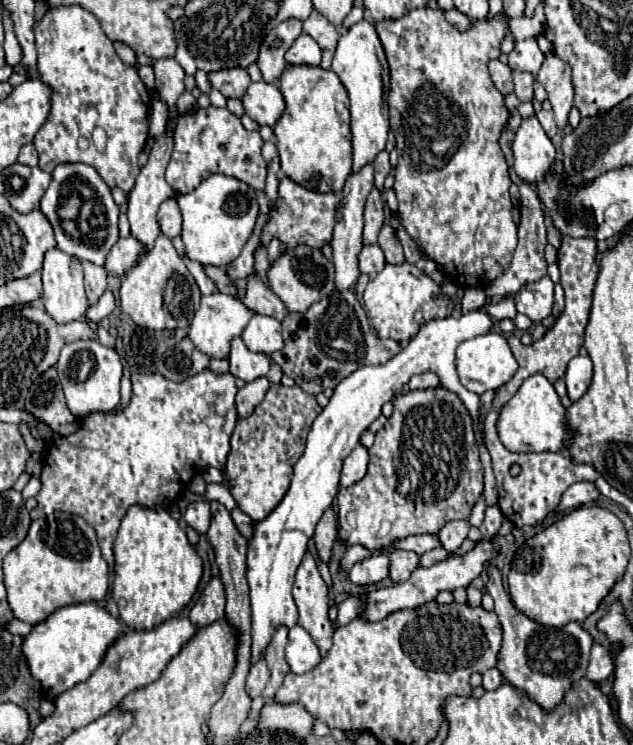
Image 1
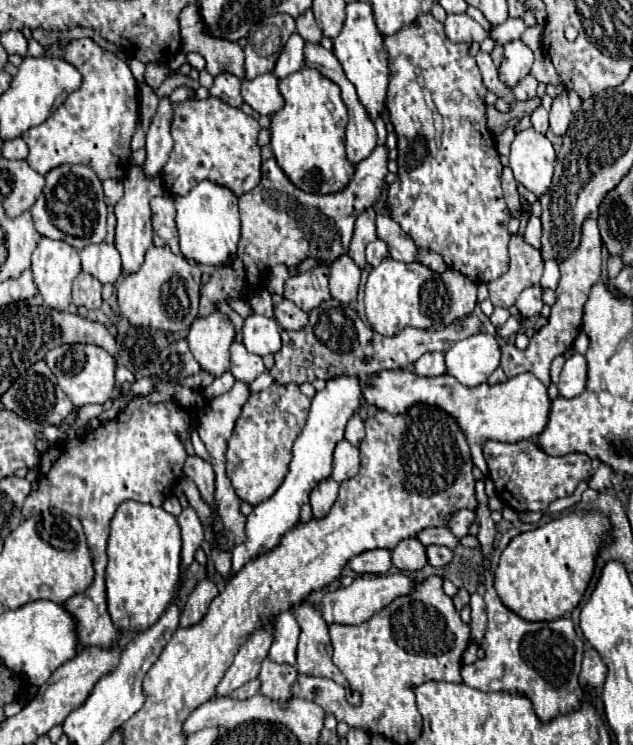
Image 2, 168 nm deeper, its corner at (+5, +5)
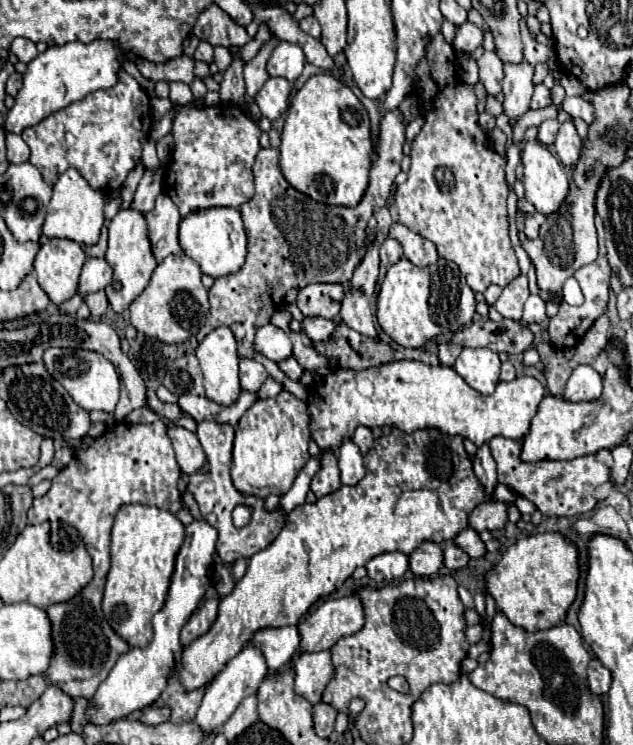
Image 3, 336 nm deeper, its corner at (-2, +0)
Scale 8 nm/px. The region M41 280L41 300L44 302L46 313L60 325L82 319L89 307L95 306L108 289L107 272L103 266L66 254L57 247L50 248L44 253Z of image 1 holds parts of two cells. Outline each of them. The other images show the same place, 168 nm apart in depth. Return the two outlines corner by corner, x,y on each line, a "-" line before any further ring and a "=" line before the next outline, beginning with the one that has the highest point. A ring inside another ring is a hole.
57,247
50,248
44,253
43,267
41,268
43,283
41,300
44,302
46,313
60,325
82,319
89,309
81,261
81,258
66,254
=
87,260
81,261
83,269
83,280
85,287
85,294
89,302
89,307
95,306
98,299
101,298
108,289
107,272
104,271
103,266
92,264

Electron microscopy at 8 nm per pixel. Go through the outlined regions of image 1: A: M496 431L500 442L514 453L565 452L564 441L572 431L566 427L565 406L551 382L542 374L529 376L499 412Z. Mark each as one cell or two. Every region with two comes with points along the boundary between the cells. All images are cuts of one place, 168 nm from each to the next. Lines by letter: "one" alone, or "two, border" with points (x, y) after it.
A: one

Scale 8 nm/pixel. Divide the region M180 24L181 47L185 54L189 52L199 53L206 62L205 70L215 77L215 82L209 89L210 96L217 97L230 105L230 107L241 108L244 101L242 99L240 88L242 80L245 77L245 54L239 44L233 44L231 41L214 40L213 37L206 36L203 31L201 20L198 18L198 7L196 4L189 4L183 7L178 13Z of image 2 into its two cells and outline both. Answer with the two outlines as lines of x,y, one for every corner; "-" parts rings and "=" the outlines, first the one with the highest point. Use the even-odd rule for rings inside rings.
189,4
178,13
180,24
181,47
185,54
199,53
206,62
205,70
211,76
231,73
239,80
245,77
245,54
239,44
231,41
214,40
206,36
201,20
198,18
198,7
=
221,73
214,79
215,82
209,89
210,96
217,97
230,107
241,108
244,103
240,93
242,80
231,73

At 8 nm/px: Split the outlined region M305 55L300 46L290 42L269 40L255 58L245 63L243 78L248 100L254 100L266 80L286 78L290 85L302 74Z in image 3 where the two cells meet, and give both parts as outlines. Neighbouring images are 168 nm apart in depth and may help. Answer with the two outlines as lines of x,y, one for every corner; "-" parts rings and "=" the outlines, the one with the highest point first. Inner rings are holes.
271,39
265,46
258,51
255,58
245,63
243,78
245,79
245,94
248,100
254,100
255,96
261,90
271,76
266,71
266,63
272,50
279,43
279,40
=
279,41
268,58
266,71
271,77
286,78
290,85
302,74
305,55
300,46

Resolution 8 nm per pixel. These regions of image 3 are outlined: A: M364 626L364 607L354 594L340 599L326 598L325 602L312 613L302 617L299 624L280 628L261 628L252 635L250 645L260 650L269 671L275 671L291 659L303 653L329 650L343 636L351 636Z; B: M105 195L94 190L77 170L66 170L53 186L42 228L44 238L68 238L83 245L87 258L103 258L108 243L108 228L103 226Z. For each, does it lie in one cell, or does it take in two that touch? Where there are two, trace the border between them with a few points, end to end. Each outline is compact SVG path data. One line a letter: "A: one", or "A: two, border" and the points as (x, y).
A: two, border (297, 625), (299, 642), (294, 652), (295, 656)
B: two, border (103, 226), (100, 229), (98, 239), (94, 243), (83, 245)

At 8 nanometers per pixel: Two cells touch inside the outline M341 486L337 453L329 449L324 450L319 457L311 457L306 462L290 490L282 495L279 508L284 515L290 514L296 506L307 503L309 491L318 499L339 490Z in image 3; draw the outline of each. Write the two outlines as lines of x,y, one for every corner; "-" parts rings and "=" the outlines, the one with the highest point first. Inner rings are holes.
328,449
322,451
319,457
320,470
316,472
316,475
313,475
310,483
311,492
316,496
316,499
331,494
342,486
337,453
=
311,457
296,476
290,490
281,497
279,508
283,510
284,515
290,514
296,506
307,503
306,497
311,491
312,477
318,470
320,470
320,457

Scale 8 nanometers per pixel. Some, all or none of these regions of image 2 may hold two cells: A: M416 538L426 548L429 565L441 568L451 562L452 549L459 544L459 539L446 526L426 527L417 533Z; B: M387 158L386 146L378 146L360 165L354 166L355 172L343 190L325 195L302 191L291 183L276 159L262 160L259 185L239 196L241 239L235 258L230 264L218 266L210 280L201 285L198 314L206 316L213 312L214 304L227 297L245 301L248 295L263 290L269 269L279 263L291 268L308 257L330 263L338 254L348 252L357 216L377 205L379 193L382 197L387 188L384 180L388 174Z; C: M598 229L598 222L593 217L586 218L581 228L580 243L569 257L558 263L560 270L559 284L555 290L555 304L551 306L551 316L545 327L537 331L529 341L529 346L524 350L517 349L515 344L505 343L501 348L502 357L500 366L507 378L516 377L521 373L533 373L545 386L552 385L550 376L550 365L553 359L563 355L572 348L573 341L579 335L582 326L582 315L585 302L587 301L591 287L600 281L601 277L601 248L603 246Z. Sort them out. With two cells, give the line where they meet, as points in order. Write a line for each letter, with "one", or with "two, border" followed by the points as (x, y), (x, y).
A: two, border (425, 547), (429, 544), (439, 544), (451, 550)
B: one
C: one

